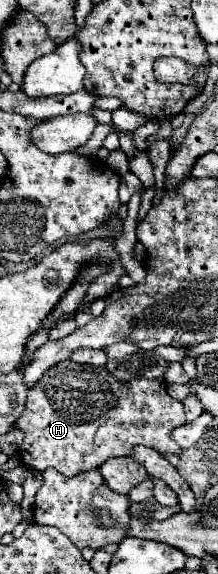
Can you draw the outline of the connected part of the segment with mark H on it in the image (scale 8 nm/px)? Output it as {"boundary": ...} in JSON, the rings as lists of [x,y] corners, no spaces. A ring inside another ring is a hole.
{"boundary":[[[63,361],[45,371],[45,375],[35,383],[35,387],[27,393],[25,411],[17,419],[17,427],[25,433],[21,443],[21,451],[27,455],[19,455],[21,463],[35,471],[55,469],[65,477],[75,477],[81,471],[99,469],[111,457],[127,457],[133,455],[137,445],[151,447],[161,455],[181,455],[181,447],[171,439],[171,431],[185,425],[183,403],[169,397],[165,381],[153,379],[135,379],[121,383],[117,381],[105,367],[81,365],[75,361]]]}

